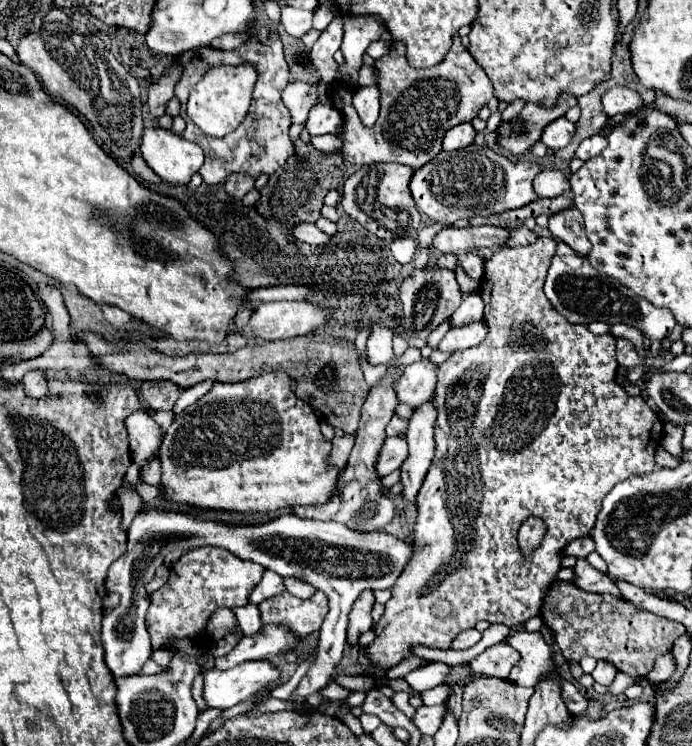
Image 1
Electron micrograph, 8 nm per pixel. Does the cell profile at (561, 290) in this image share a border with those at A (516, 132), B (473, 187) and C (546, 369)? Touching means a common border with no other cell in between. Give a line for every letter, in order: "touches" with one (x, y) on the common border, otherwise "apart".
A: apart
B: apart
C: touches (548, 298)

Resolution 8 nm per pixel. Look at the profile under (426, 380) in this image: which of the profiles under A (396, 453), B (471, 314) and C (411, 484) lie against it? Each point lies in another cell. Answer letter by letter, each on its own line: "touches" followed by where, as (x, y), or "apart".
A: apart
B: apart
C: touches (422, 405)

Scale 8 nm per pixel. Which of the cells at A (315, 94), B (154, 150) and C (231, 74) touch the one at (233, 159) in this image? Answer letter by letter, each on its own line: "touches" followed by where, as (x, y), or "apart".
A: touches (284, 103)
B: touches (198, 146)
C: touches (248, 107)

